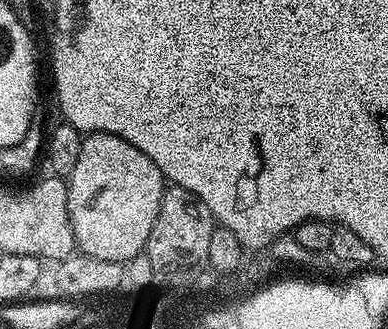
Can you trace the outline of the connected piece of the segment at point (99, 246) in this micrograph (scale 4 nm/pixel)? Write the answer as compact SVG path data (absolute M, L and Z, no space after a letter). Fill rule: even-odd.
M93 132L82 137L79 160L67 175L67 185L73 240L80 253L126 263L148 247L167 183L139 148L110 134Z

